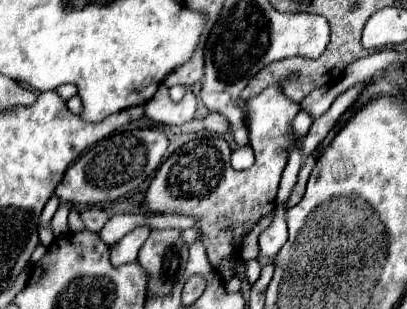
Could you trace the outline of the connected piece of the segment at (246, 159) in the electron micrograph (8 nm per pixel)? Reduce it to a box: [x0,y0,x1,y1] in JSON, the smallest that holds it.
[231,146,255,170]

